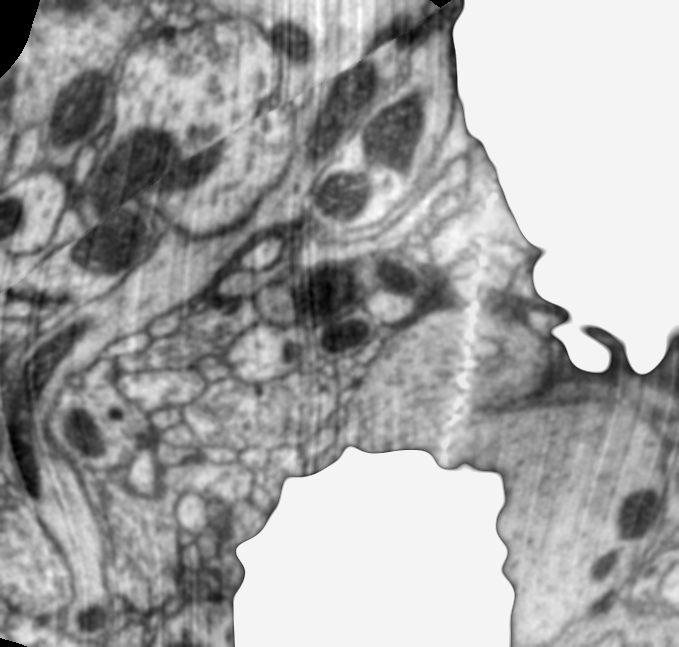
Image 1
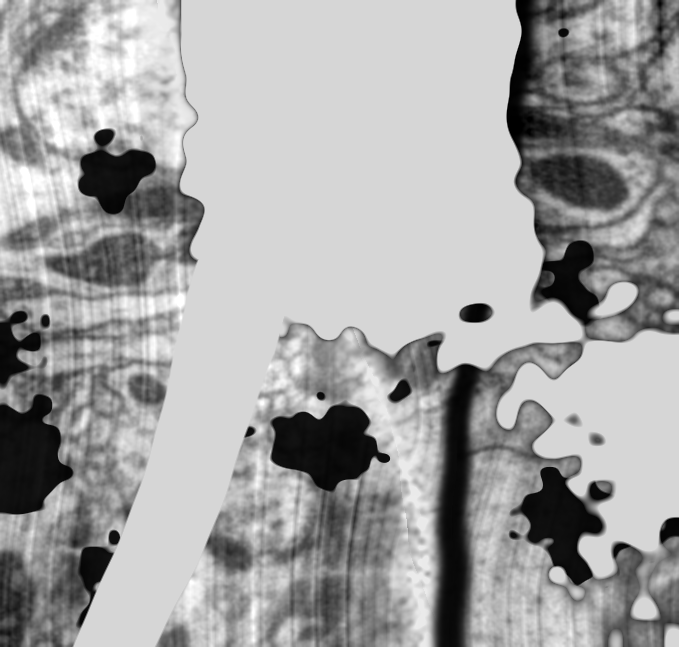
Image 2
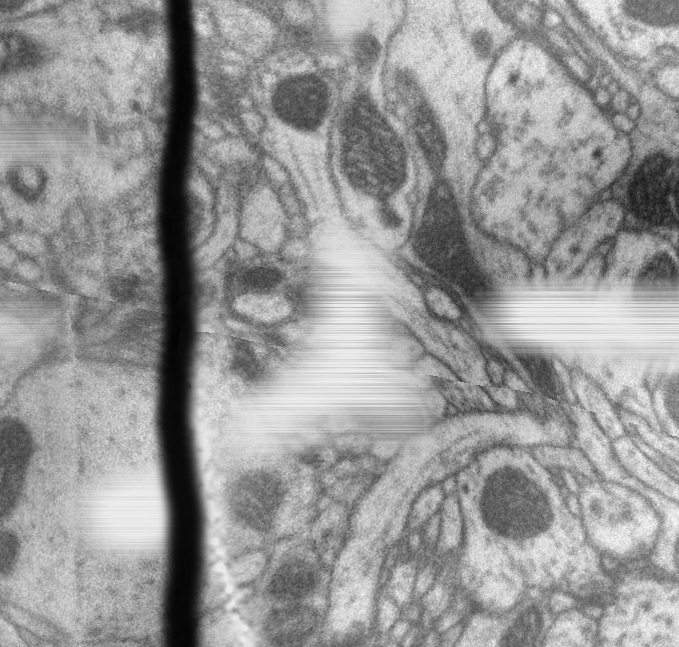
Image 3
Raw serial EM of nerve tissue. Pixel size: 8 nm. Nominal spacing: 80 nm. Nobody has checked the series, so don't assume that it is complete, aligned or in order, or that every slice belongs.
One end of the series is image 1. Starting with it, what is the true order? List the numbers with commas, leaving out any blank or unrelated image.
1, 2, 3

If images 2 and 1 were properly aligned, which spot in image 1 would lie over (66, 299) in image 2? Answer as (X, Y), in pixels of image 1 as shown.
(453, 102)

